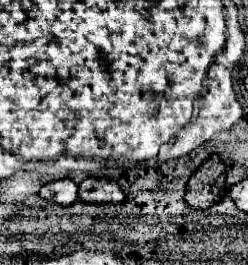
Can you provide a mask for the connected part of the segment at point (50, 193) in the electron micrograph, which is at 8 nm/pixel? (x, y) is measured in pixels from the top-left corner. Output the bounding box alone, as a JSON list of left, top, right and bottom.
[38,178,78,206]

